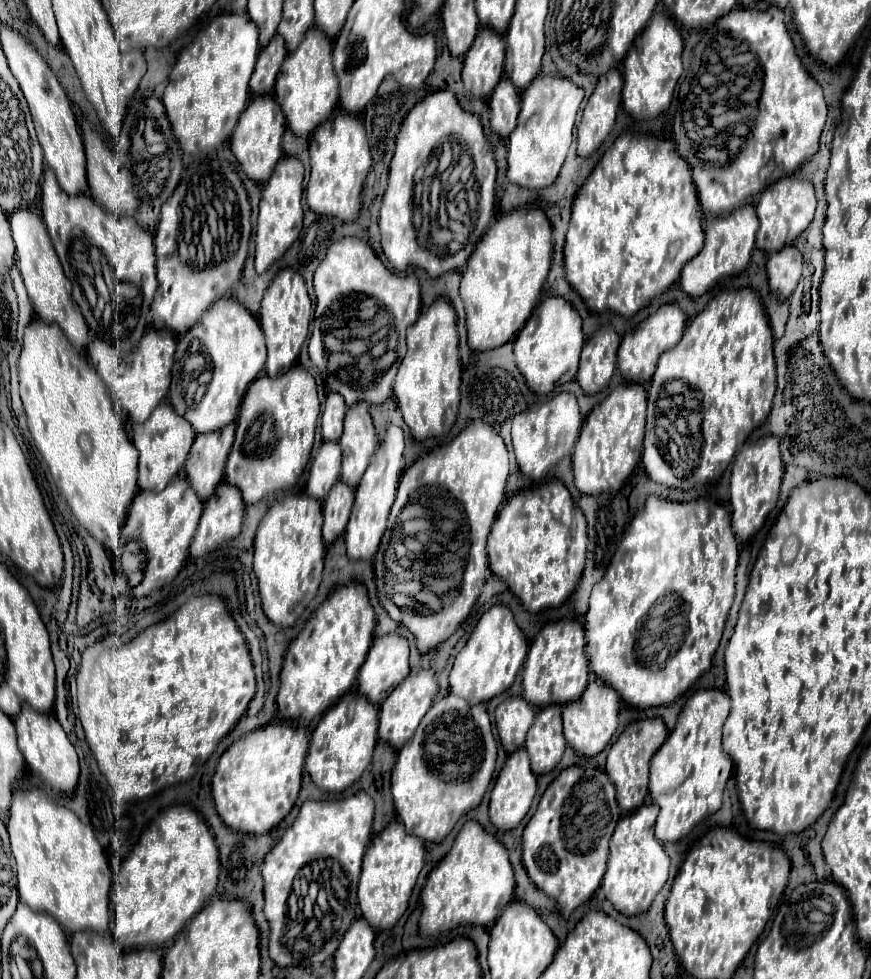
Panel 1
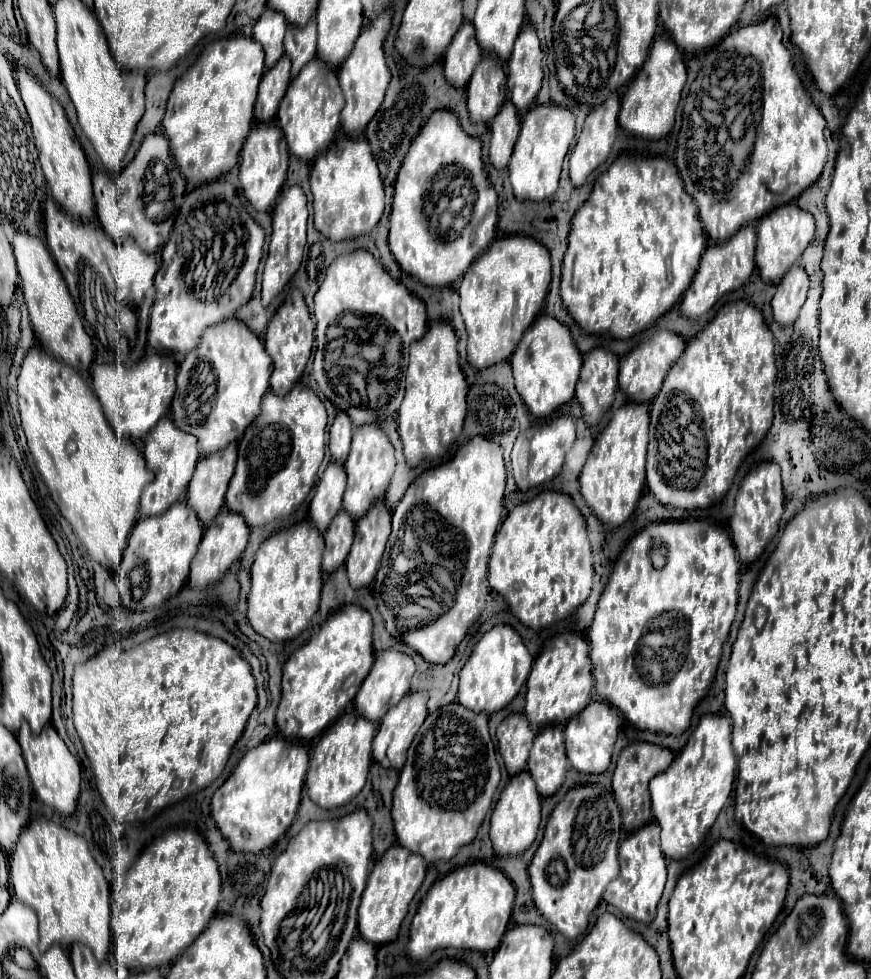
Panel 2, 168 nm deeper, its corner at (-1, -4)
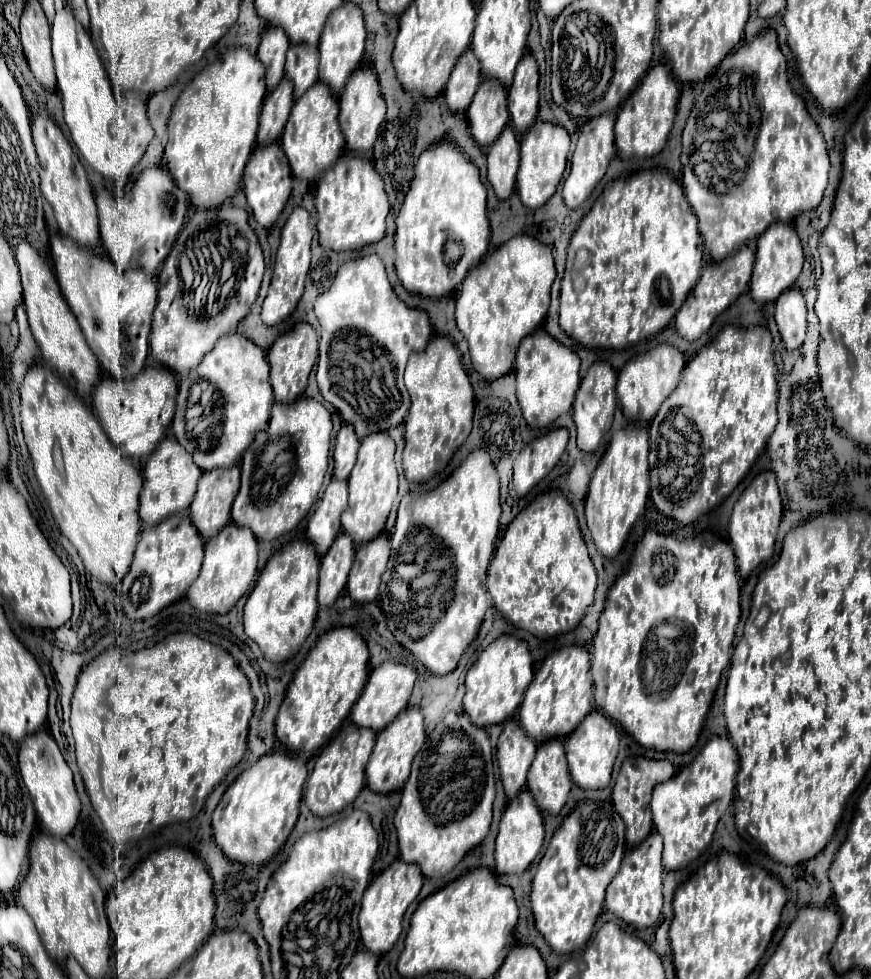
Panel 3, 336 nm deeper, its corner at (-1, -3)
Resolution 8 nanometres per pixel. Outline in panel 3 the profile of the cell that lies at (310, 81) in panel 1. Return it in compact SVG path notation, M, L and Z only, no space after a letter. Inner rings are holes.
M318 81L318 85L314 85L314 89L306 93L306 97L294 101L290 119L280 137L280 145L290 161L292 173L308 181L318 181L320 175L330 165L334 165L334 161L342 153L344 137L338 125L338 99L334 97L334 93L330 93L330 89L326 89L326 85L322 85L322 81Z

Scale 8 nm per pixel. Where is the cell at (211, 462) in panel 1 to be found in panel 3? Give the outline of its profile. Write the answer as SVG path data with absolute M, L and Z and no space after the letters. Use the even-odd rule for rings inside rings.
M232 465L230 469L212 469L210 473L202 473L194 501L190 505L190 517L204 539L214 537L214 533L218 533L226 523L230 523L230 509L238 493L238 487L240 487L240 467L238 465Z

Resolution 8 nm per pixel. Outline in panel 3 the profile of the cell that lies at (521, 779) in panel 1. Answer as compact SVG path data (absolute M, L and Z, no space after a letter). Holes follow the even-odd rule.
M524 787L514 801L508 801L500 819L498 837L496 837L496 871L498 873L522 873L540 853L544 843L544 825L542 825L542 811L534 805L534 797L530 797L528 789Z

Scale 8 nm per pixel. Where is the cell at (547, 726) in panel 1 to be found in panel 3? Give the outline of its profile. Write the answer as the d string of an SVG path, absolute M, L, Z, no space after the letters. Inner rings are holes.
M546 741L538 747L538 753L530 765L528 789L534 795L538 807L552 815L558 815L564 807L572 781L566 765L566 753L562 741Z

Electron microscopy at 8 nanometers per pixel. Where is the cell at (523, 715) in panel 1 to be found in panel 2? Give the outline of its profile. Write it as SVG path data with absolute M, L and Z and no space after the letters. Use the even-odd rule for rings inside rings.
M510 714L498 726L498 750L510 776L526 770L528 754L534 742L534 728L526 722L524 714Z

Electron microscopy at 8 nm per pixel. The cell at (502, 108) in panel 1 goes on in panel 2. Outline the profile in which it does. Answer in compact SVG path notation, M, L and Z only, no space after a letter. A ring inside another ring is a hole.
M510 102L502 106L502 114L492 122L492 142L490 142L490 164L504 170L510 162L514 144L520 134L520 118Z

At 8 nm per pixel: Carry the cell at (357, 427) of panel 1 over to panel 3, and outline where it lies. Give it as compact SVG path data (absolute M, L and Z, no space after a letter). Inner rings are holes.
M370 433L360 441L358 461L350 473L348 485L348 507L342 513L342 531L352 537L356 545L370 541L376 533L384 531L386 517L392 509L396 491L398 491L398 473L394 467L396 443L388 433Z

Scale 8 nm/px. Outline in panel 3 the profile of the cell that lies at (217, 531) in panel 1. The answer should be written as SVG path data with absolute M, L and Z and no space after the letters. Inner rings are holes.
M226 525L222 533L216 533L210 541L206 541L206 553L202 563L202 573L190 585L186 597L198 611L206 613L228 613L230 607L246 595L256 579L256 563L258 563L258 541L250 529L240 525Z

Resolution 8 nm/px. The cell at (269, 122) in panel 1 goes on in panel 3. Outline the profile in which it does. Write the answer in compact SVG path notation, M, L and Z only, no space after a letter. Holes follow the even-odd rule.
M278 143L258 145L254 149L254 153L250 155L242 183L244 183L244 193L248 199L248 205L252 209L254 219L258 221L258 225L272 227L274 221L278 219L280 211L284 209L284 203L288 201L288 195L292 191L292 173L290 173L290 165L286 161L286 155L282 153L282 147Z

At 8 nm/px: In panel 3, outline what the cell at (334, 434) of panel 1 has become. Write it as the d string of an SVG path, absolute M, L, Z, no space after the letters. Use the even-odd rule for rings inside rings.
M342 425L342 429L336 435L334 443L334 477L338 479L348 479L354 463L356 463L356 453L358 453L358 437L354 433L352 425Z

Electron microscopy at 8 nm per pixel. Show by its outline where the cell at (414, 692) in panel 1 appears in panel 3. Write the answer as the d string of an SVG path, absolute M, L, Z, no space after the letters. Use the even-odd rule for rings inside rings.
M406 707L386 729L382 729L382 733L376 735L374 753L366 765L366 783L370 785L370 789L378 793L400 789L410 775L412 759L424 745L424 739L426 733L424 733L424 717L420 707Z

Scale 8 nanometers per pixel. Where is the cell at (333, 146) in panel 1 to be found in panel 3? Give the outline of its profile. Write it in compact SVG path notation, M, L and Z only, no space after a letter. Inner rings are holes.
M350 151L342 153L342 157L338 157L338 161L326 169L322 181L316 185L316 211L320 245L324 249L346 251L380 241L386 233L386 215L390 205L384 181L378 177L372 161Z

